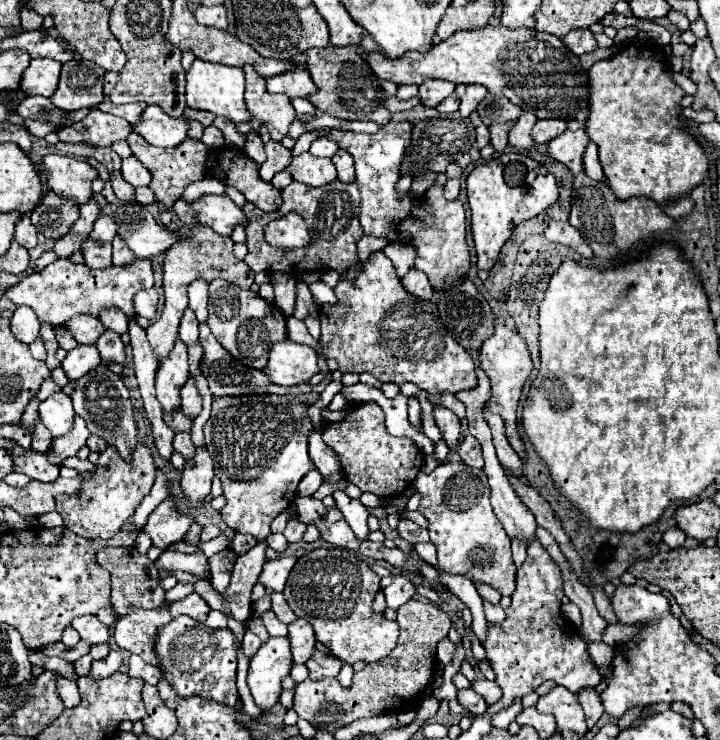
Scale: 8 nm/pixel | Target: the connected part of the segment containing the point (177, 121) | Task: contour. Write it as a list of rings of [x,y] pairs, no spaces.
[[[148,106],[140,126],[134,126],[134,132],[144,136],[152,146],[176,148],[188,136],[188,120],[184,116],[172,118],[160,106]]]

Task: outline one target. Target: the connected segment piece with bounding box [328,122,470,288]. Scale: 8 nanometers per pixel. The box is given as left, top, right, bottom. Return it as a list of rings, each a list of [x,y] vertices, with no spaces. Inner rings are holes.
[[[390,122],[376,134],[332,130],[328,138],[332,138],[354,158],[356,184],[360,186],[362,194],[360,224],[364,228],[364,234],[386,236],[390,242],[412,244],[416,248],[414,266],[428,276],[434,288],[444,288],[456,280],[458,272],[466,274],[470,266],[464,206],[460,200],[446,200],[442,196],[442,186],[437,184],[426,190],[424,200],[420,198],[420,204],[410,194],[406,198],[400,198],[394,186],[398,182],[398,166],[402,162],[404,150],[412,142],[412,128],[414,126],[410,122]]]

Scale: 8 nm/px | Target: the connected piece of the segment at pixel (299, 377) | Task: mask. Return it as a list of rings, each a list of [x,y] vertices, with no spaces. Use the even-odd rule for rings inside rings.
[[[284,340],[276,342],[270,350],[266,364],[268,378],[278,386],[298,386],[308,382],[318,368],[318,356],[310,346]]]

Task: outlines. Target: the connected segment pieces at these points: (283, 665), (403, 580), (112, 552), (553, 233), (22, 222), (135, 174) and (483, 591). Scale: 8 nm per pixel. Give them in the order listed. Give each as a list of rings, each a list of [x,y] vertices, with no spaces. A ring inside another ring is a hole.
[[[270,638],[250,660],[248,686],[260,710],[270,710],[282,692],[282,678],[290,674],[292,652],[288,638]]]
[[[398,574],[394,576],[392,584],[384,588],[384,594],[386,594],[388,608],[398,608],[400,604],[406,604],[416,594],[416,586],[408,576]]]
[[[134,546],[130,548],[104,548],[96,554],[98,562],[102,568],[106,568],[112,574],[112,608],[114,612],[122,618],[128,614],[128,606],[130,608],[158,608],[164,604],[164,590],[160,586],[160,576],[158,570],[154,568],[154,562],[148,560],[148,556],[140,554]]]
[[[550,222],[548,228],[544,230],[544,236],[548,240],[554,240],[554,242],[560,242],[560,244],[566,244],[570,248],[574,248],[576,252],[580,252],[584,258],[592,258],[592,250],[590,246],[586,244],[586,240],[580,236],[580,232],[570,226],[570,222]]]
[[[20,216],[20,220],[16,222],[16,232],[14,232],[14,240],[18,244],[22,244],[24,248],[34,248],[38,244],[36,238],[36,228],[30,222],[30,216]]]
[[[130,156],[122,160],[122,178],[132,184],[134,188],[138,186],[148,186],[150,184],[150,174],[148,168],[142,166],[142,162],[136,156]]]
[[[474,582],[474,584],[476,584],[476,590],[480,592],[482,598],[486,598],[486,600],[492,602],[492,604],[498,604],[498,602],[500,602],[500,594],[498,594],[492,586],[488,586],[488,584],[480,584],[480,582]]]

